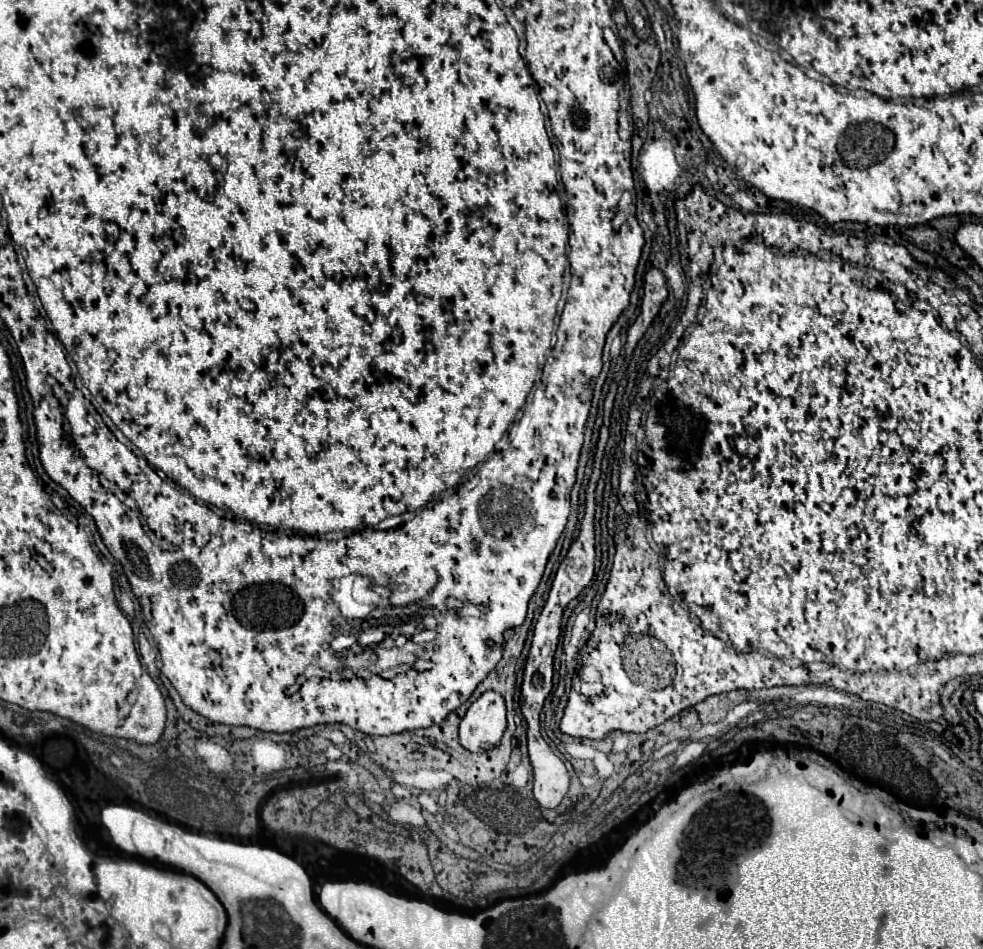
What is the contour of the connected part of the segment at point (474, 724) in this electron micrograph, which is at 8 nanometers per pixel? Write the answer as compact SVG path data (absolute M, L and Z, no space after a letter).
M484 692L460 722L460 744L470 752L496 746L506 730L506 706L498 692Z

